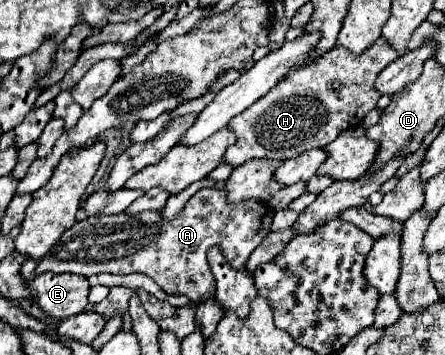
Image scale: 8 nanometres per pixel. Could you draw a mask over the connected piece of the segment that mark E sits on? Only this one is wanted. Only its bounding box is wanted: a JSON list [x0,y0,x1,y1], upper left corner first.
[29,274,89,320]

